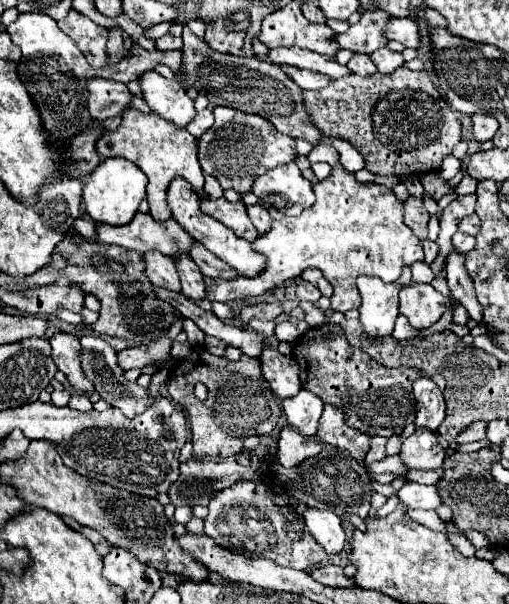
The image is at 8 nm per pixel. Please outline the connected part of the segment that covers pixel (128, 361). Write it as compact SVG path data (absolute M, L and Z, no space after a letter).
M161 338L157 342L151 344L143 344L137 348L125 348L117 352L117 366L125 372L131 368L145 368L149 364L155 364L159 360L167 360L169 356L169 348L171 348L171 340L169 338Z

